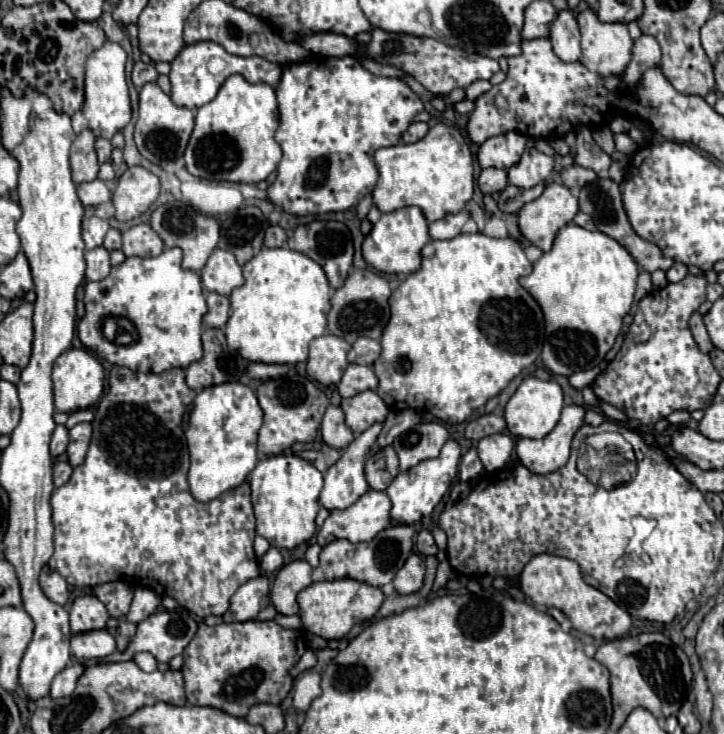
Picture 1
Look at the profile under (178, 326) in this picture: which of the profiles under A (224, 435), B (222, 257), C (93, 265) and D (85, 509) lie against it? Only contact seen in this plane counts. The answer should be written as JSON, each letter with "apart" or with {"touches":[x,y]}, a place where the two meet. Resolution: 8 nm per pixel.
{"A":"apart","B":{"touches":[202,283]},"C":{"touches":[99,279]},"D":{"touches":[148,372]}}

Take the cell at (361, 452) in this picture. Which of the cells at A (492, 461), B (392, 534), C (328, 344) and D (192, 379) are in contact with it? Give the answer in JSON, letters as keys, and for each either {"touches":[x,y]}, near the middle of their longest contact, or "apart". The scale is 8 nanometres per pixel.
{"A":"apart","B":"apart","C":"apart","D":"apart"}

